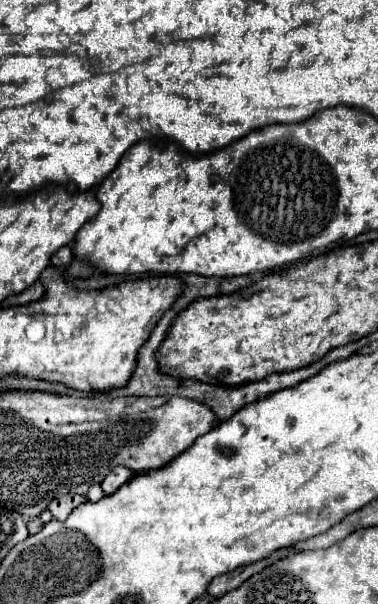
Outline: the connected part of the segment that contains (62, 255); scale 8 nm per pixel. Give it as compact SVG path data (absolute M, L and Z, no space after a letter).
M64 246L64 248L60 248L54 256L52 256L52 266L56 266L56 268L62 268L62 266L66 266L66 264L70 264L72 262L72 250L68 248L68 246Z

